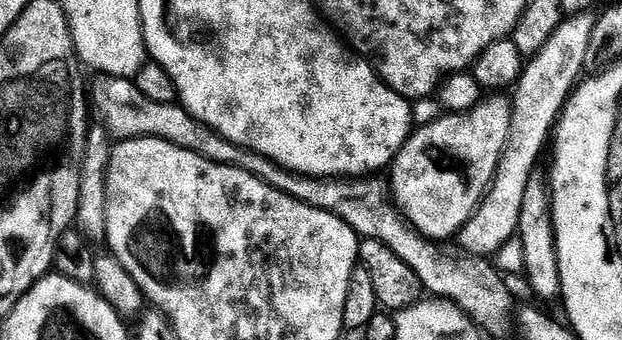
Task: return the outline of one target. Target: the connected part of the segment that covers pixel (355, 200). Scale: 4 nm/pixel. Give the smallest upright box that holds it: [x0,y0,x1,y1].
[93,77,508,322]

